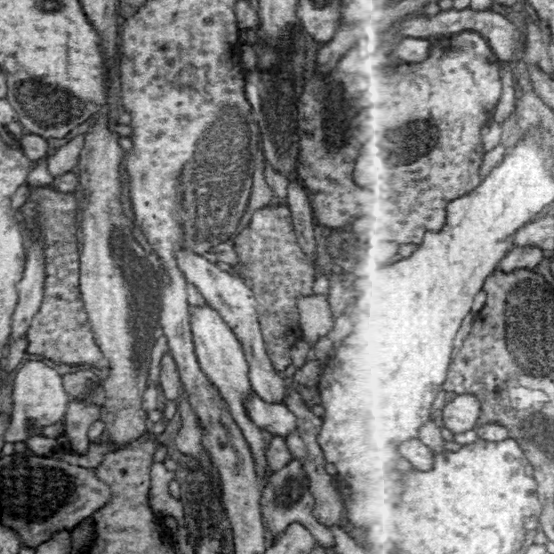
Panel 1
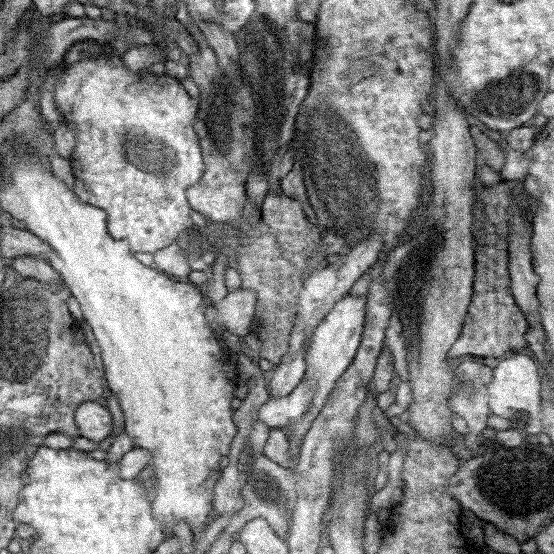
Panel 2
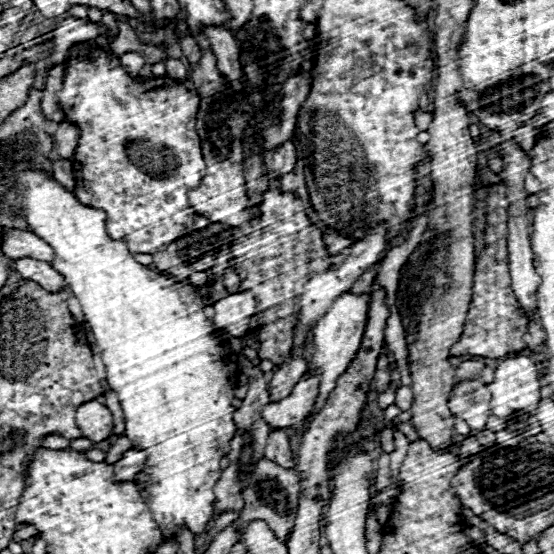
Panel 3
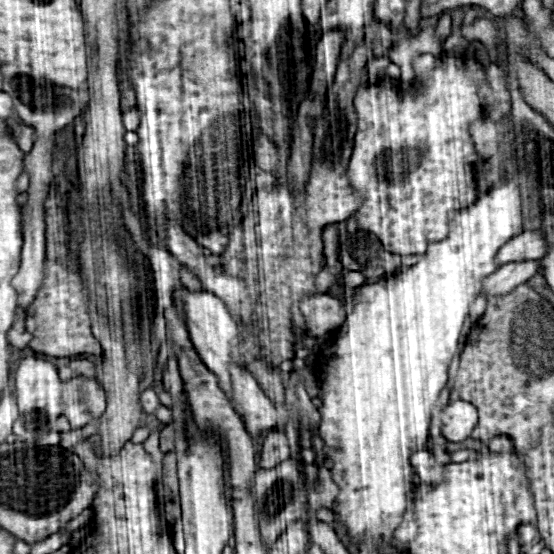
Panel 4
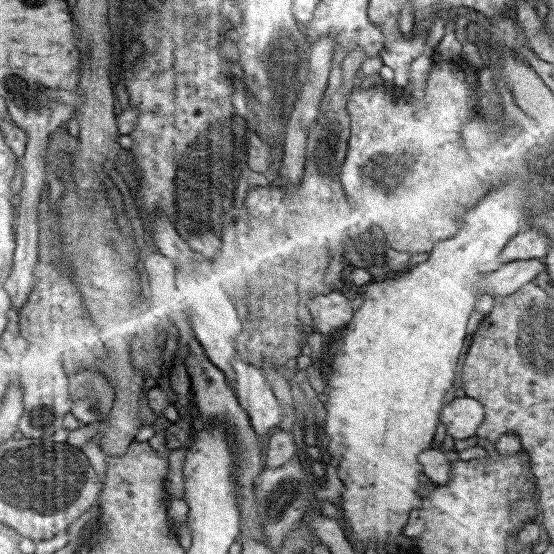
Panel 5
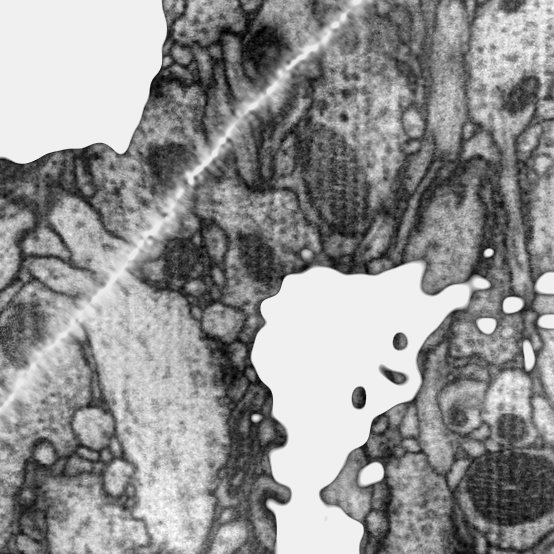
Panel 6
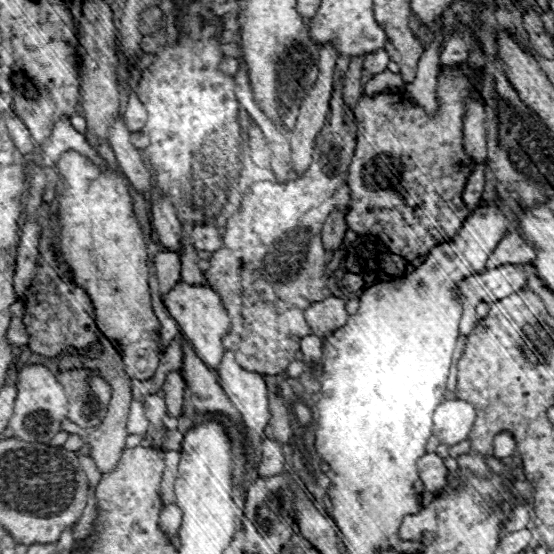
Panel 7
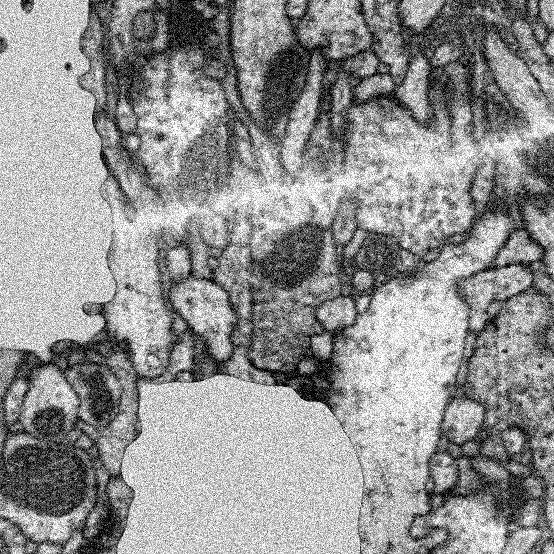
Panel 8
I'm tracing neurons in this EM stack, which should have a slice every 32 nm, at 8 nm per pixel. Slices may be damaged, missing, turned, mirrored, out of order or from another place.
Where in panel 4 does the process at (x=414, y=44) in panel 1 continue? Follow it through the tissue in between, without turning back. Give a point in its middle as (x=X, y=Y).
(x=424, y=64)

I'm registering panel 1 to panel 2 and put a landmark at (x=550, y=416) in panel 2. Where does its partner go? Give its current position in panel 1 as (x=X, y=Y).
(x=3, y=424)

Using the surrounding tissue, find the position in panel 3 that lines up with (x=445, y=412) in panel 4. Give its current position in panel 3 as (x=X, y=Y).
(x=108, y=412)

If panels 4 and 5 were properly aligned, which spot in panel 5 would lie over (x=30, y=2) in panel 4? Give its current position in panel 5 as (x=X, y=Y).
(x=23, y=5)

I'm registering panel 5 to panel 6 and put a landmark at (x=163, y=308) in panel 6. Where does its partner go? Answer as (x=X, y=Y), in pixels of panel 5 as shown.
(x=391, y=298)

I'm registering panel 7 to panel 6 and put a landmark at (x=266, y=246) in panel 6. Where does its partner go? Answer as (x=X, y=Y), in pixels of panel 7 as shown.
(x=281, y=239)

